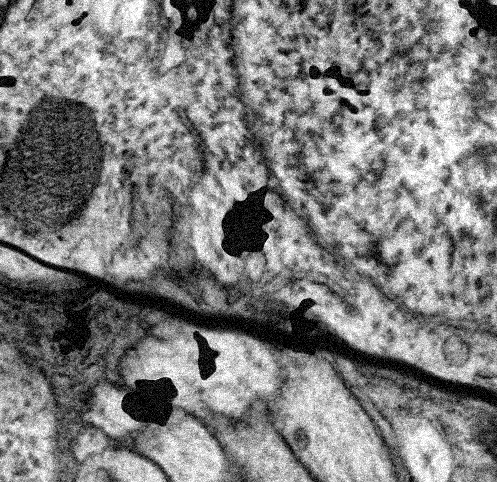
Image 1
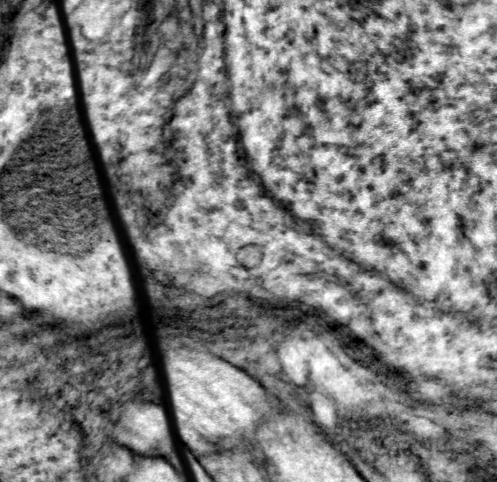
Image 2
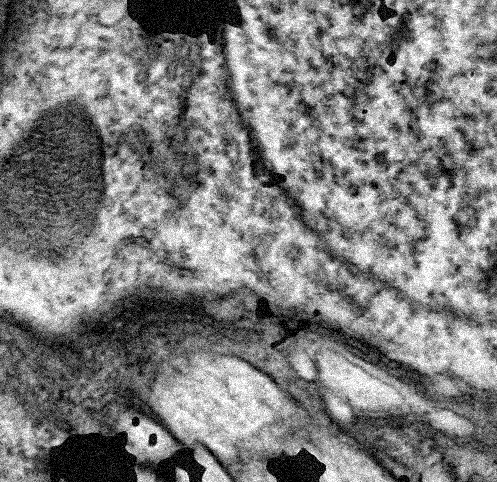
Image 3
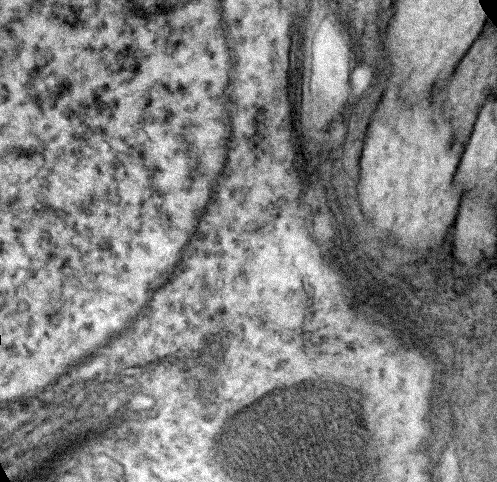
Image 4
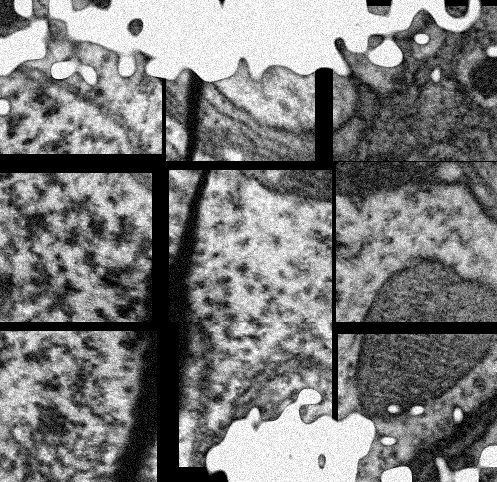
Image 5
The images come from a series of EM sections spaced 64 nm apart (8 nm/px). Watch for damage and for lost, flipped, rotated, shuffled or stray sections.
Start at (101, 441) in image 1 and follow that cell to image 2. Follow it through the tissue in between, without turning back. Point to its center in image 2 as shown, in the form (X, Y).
(117, 464)

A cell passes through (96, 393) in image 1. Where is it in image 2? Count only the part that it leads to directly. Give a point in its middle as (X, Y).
(148, 428)

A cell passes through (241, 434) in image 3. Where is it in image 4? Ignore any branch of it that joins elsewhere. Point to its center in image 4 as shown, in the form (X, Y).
(408, 188)

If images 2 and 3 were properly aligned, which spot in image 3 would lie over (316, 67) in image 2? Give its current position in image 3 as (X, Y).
(321, 67)

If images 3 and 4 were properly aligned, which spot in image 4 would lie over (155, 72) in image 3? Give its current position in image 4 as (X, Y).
(141, 402)

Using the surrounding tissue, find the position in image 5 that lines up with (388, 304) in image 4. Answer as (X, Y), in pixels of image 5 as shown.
(379, 182)

